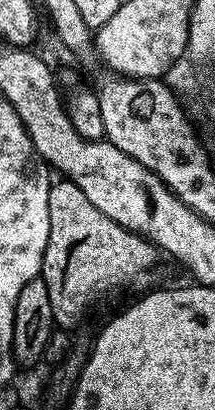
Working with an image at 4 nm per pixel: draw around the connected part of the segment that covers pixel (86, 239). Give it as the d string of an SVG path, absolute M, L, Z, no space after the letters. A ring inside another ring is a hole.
M52 182L49 189L49 241L45 245L41 277L45 281L45 289L49 289L49 305L53 305L56 328L74 328L74 323L86 313L91 299L114 287L123 287L126 283L133 282L138 275L145 274L154 265L155 255L157 256L157 248L154 243L105 217L105 213L101 213L101 209L97 209L97 205L93 205L89 197L85 197L85 193L77 189L75 183Z

